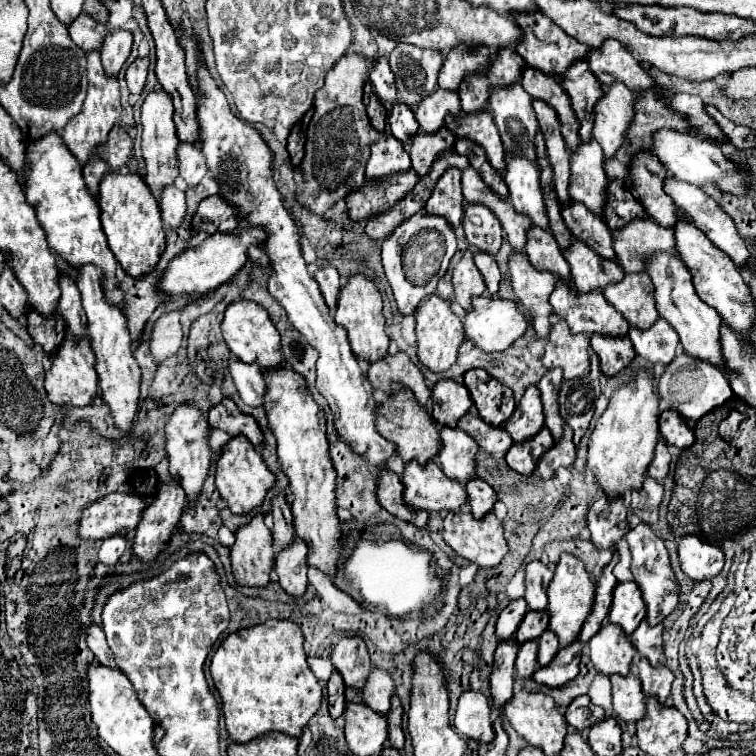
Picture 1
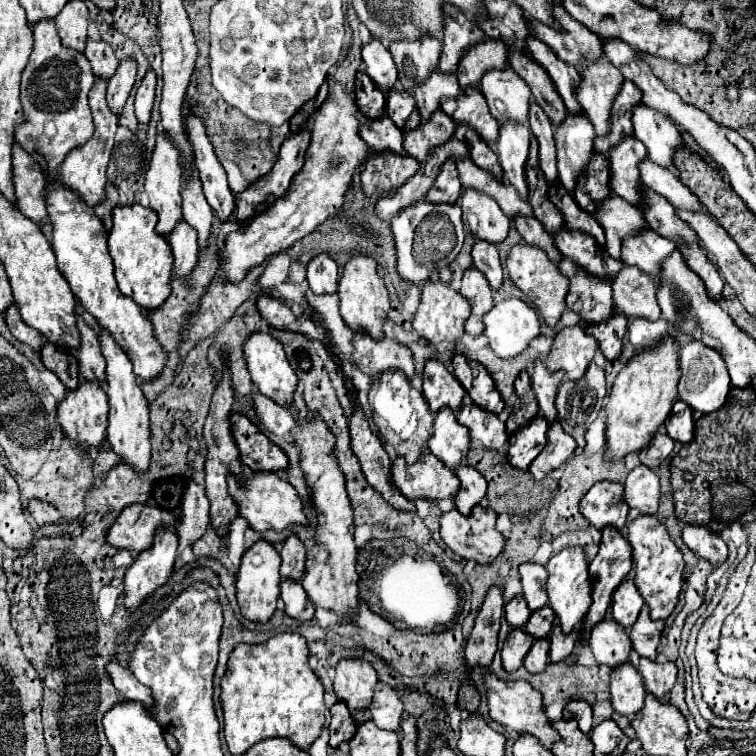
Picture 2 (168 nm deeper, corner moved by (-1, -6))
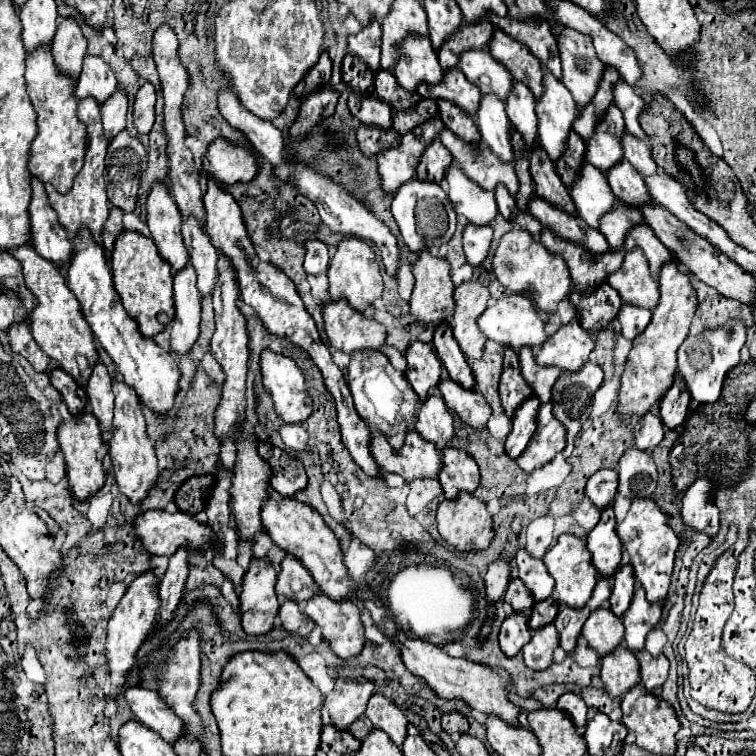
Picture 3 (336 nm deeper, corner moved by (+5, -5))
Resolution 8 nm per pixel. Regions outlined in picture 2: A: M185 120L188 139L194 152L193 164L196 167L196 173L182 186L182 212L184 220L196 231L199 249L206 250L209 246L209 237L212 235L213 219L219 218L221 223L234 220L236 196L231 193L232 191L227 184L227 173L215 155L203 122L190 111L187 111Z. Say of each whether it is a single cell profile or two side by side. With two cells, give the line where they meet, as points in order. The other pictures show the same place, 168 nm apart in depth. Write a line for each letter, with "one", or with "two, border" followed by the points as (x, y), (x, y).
A: two, border (196, 172), (204, 197), (215, 216)

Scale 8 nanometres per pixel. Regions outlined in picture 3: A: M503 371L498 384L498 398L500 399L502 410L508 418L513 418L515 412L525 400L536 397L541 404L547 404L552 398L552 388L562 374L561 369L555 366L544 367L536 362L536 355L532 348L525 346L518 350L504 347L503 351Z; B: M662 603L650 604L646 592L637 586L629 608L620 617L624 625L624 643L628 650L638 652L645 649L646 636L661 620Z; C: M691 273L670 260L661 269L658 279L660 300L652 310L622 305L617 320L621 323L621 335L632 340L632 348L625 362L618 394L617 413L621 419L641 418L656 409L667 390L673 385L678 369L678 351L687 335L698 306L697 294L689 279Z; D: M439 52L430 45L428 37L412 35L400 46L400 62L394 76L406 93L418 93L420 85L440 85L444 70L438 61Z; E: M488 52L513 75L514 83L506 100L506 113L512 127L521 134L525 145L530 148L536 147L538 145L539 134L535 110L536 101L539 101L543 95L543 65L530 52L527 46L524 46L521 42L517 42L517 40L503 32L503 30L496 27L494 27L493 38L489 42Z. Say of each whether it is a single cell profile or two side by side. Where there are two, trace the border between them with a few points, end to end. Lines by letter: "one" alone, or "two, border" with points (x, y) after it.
A: two, border (517, 352), (520, 374), (534, 396)
B: one
C: two, border (652, 311), (647, 325), (633, 340)
D: one
E: two, border (514, 81), (520, 81), (536, 100)

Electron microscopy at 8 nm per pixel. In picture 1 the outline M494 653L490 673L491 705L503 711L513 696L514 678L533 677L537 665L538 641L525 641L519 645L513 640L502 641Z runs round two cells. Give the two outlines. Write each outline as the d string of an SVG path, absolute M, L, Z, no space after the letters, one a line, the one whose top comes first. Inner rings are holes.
M525 641L519 645L516 660L514 662L515 677L528 679L533 677L534 672L539 668L537 665L538 641Z
M513 640L502 641L494 653L494 665L490 673L491 705L503 711L504 705L513 696L515 669L514 662L519 644Z

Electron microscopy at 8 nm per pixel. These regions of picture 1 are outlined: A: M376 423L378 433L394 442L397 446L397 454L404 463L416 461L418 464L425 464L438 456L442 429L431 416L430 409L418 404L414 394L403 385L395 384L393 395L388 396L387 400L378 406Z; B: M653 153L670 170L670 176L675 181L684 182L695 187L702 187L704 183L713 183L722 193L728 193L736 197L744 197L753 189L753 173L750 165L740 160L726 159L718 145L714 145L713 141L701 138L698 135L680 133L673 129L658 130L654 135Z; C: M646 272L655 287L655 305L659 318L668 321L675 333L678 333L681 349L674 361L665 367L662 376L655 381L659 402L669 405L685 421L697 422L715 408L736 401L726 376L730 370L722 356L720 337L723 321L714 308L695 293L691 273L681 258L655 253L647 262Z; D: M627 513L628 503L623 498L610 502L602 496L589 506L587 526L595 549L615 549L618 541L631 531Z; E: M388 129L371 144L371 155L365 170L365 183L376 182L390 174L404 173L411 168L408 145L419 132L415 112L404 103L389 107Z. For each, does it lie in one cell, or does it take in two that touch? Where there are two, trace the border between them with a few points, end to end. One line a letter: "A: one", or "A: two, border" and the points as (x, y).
A: one
B: one
C: two, border (681, 351), (700, 360), (708, 361), (725, 375)
D: one
E: two, border (387, 129), (397, 139), (407, 147)

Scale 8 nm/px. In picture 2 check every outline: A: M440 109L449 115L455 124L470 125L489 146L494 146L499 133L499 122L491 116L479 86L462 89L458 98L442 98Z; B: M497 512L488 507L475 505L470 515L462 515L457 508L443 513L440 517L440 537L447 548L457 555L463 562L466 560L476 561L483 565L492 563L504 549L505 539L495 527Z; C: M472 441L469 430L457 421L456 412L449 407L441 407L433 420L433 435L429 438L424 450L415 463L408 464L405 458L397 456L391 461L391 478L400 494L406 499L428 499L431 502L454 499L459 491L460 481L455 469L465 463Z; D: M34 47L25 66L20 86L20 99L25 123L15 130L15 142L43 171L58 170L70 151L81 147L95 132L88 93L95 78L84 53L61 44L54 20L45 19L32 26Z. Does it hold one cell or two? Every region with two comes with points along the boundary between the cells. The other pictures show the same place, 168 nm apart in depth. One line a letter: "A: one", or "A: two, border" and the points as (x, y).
A: one
B: one
C: two, border (427, 449), (448, 468), (454, 470)
D: one

